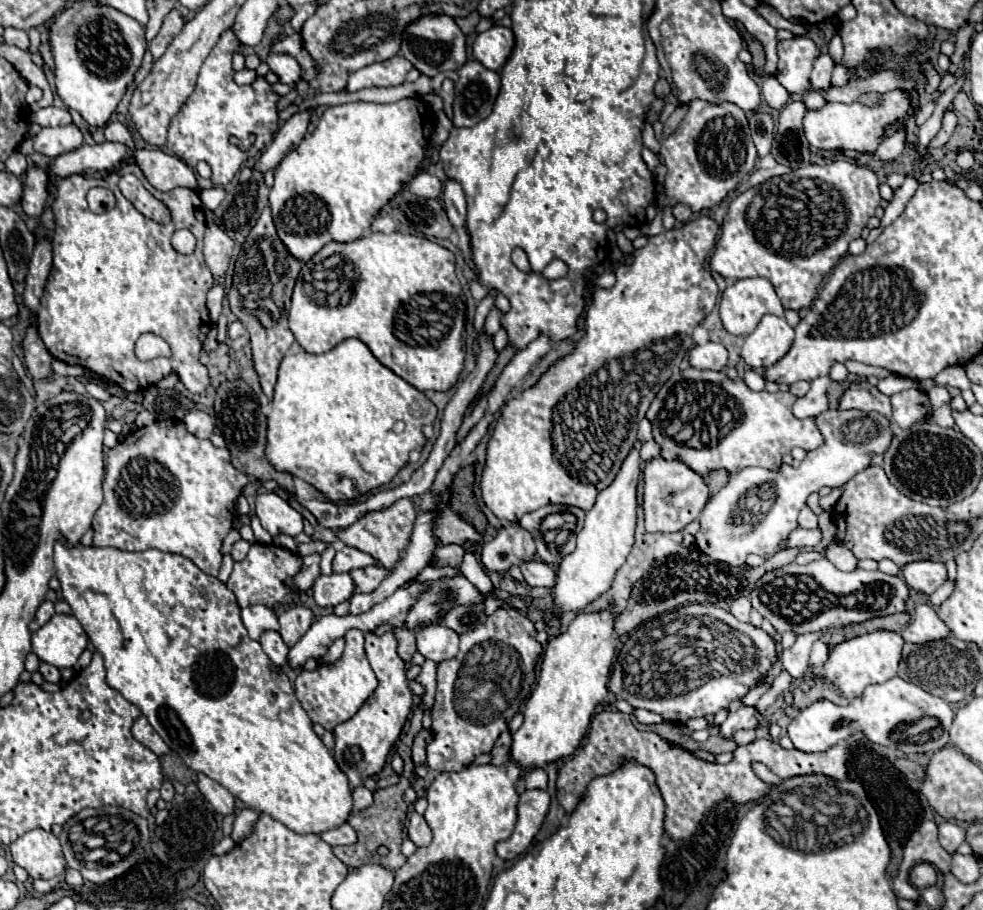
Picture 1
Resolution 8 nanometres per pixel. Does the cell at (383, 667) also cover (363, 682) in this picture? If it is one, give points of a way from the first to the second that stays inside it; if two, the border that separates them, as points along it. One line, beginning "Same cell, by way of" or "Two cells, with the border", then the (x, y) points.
Two cells, with the border (348, 719), (351, 719), (363, 707), (363, 704), (365, 704), (368, 697), (372, 695), (377, 687), (376, 674), (372, 671), (365, 654), (365, 634)

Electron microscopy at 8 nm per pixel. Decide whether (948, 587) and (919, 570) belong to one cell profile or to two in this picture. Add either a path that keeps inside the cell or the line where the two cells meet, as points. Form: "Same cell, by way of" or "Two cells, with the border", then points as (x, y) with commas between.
Two cells, with the border (927, 598), (932, 593), (934, 593), (934, 591), (936, 591), (938, 587), (941, 587), (947, 580)

